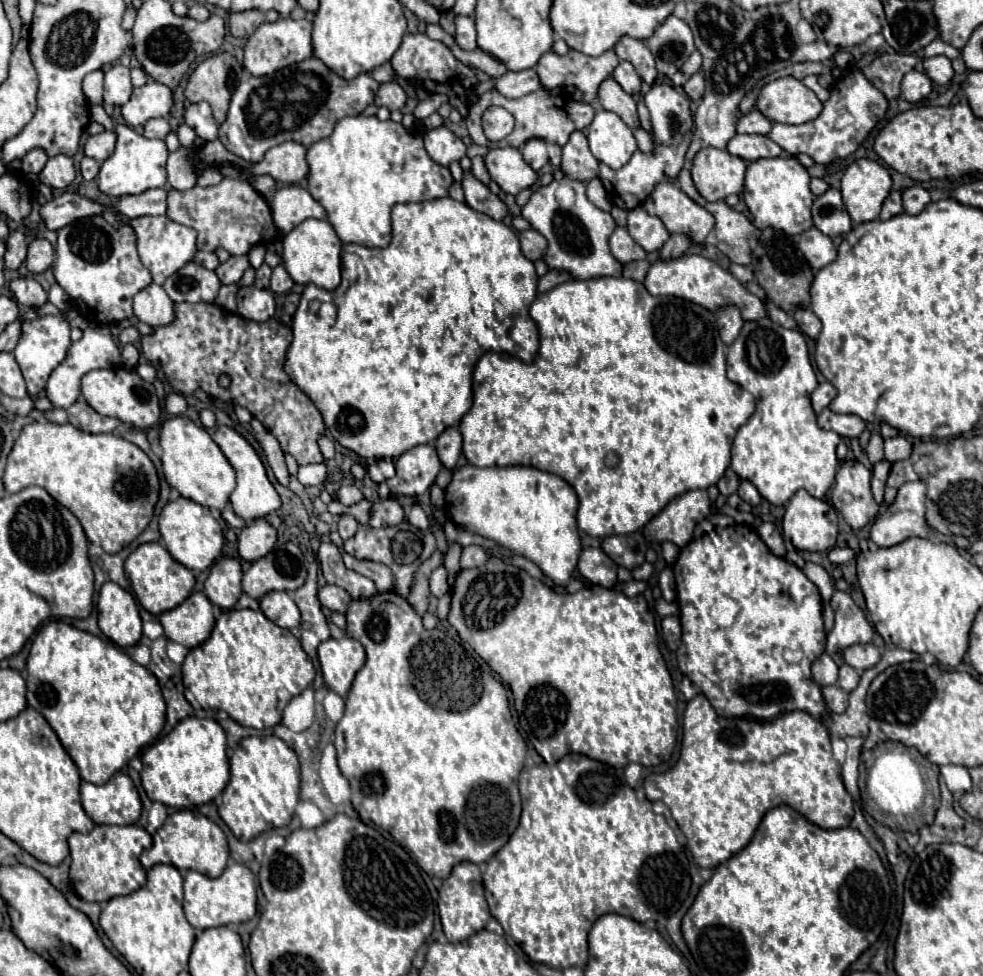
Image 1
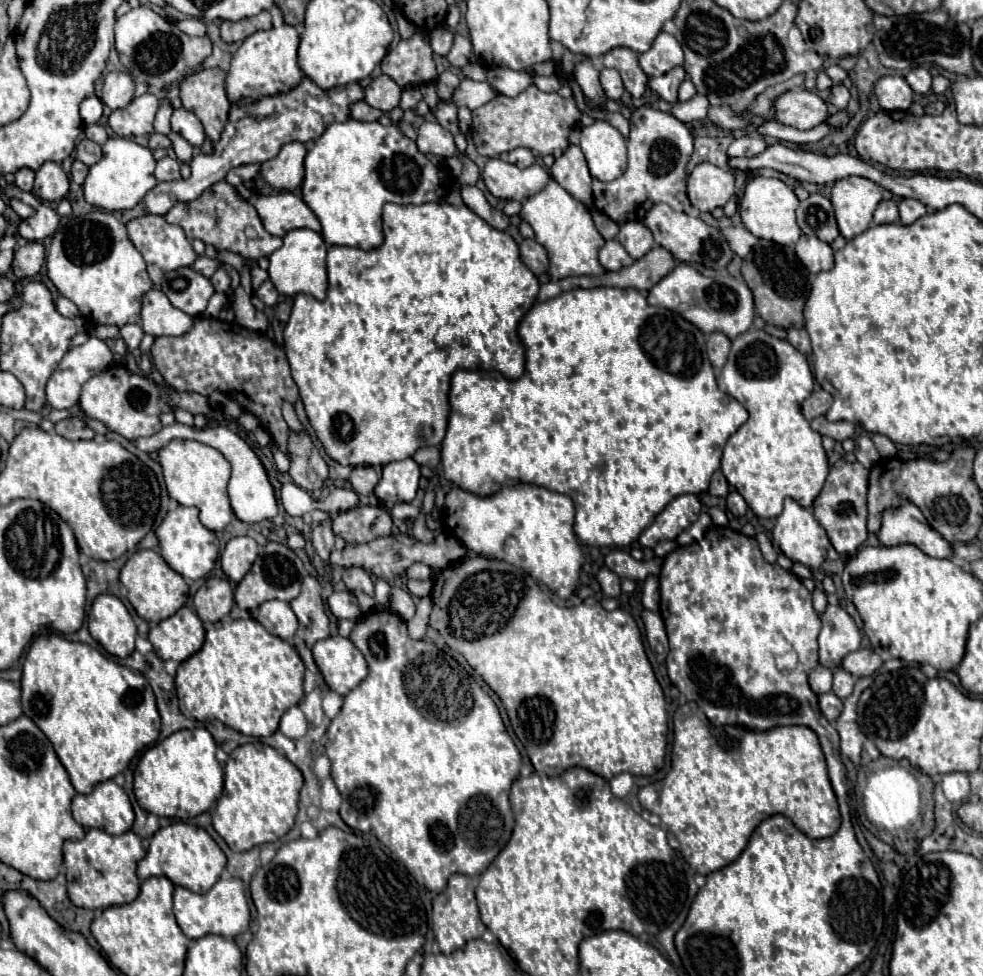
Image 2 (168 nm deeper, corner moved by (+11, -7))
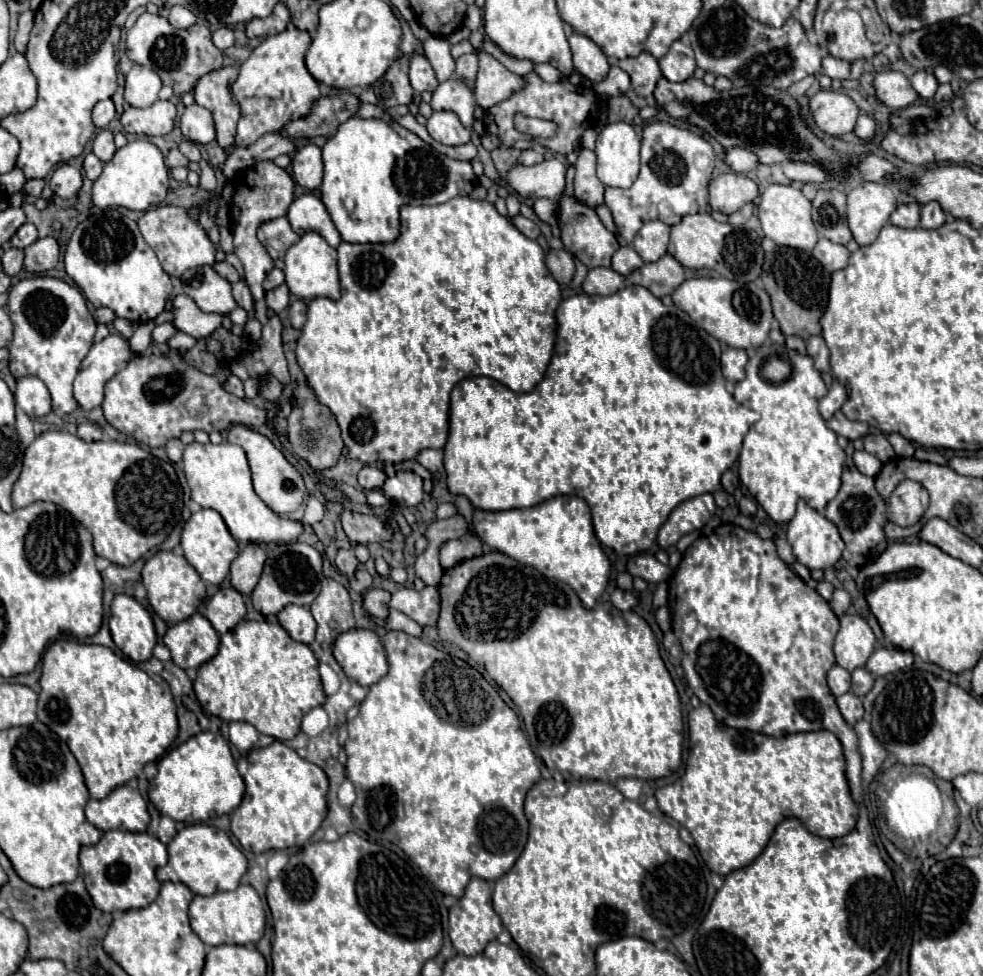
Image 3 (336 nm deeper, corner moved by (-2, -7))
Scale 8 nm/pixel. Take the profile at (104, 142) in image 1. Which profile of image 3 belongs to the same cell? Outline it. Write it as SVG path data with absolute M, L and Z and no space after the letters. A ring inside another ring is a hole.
M103 129L101 133L97 133L95 141L93 141L93 153L105 163L115 155L115 143L113 143L113 133Z

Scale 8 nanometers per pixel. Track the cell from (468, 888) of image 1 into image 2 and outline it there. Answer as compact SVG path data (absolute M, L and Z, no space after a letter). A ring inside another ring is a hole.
M456 873L448 879L448 887L442 893L438 893L432 901L432 921L434 921L432 931L436 935L440 951L444 955L450 955L452 951L464 947L466 941L470 941L470 939L482 937L482 933L486 931L484 923L480 921L478 907L476 907L474 887L476 887L476 877Z

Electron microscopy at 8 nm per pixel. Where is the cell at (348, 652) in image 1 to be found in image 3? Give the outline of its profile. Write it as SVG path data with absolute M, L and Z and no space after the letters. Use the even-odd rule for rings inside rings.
M351 629L337 637L333 655L349 679L363 687L387 675L387 655L373 629Z

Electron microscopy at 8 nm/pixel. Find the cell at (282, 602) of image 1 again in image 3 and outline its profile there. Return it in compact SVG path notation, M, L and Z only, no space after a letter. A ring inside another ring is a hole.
M287 605L279 615L279 623L283 629L301 643L313 643L315 639L315 619L309 611L309 607L299 607L299 605Z

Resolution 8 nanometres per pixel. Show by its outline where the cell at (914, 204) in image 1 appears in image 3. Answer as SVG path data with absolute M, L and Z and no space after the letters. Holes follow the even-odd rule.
M931 201L921 207L921 227L923 229L939 229L945 223L945 213L937 201Z

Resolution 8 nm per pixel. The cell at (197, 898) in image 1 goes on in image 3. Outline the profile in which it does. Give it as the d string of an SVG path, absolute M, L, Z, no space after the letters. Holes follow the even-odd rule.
M241 883L235 891L219 891L209 897L195 897L189 907L189 921L195 935L209 947L257 943L265 933L265 909L257 891Z

